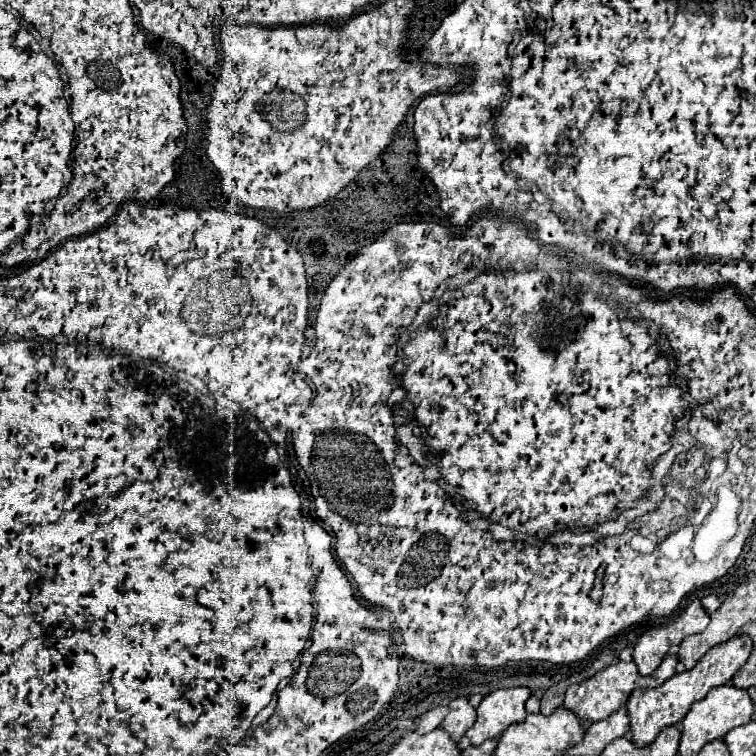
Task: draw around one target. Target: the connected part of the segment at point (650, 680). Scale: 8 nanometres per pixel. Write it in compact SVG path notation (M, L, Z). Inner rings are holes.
M667 654L665 660L661 662L661 666L649 674L649 676L641 676L637 672L637 666L635 662L613 662L609 664L607 668L599 670L595 676L579 682L579 684L573 684L569 686L567 694L565 694L565 702L563 706L567 710L571 710L573 714L577 714L577 718L581 720L591 720L591 722L597 722L597 720L605 720L607 716L611 716L615 710L623 708L631 690L635 688L655 688L655 686L661 686L665 680L669 680L673 674L675 674L675 668L677 668L677 656L675 654Z

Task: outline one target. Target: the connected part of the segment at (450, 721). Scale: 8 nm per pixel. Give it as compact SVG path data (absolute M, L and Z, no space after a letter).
M457 698L449 704L449 712L445 714L441 728L451 736L453 742L459 742L461 736L473 726L477 712L465 698Z

